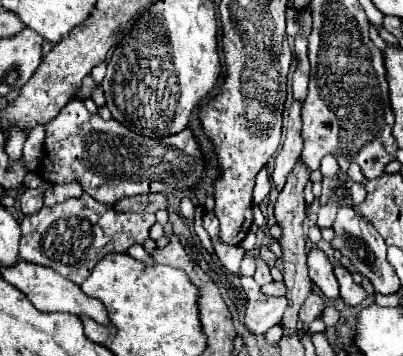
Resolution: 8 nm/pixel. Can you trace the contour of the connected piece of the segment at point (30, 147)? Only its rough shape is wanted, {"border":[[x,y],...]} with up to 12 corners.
{"border":[[35,125],[23,147],[29,171],[39,167],[45,125]]}

